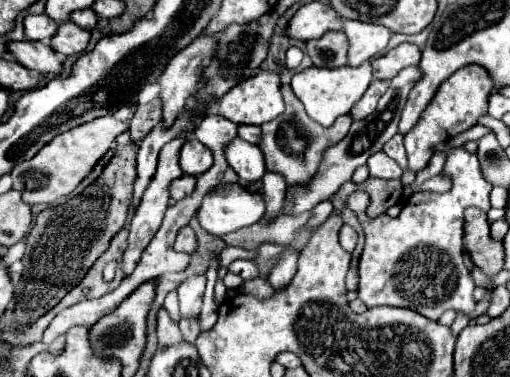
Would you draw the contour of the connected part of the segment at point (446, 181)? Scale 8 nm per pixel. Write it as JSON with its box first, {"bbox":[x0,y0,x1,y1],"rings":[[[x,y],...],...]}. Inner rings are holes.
{"bbox":[406,174,452,199],"rings":[[[440,174],[438,176],[435,176],[429,180],[427,180],[421,187],[419,187],[417,190],[413,191],[412,193],[408,194],[406,196],[406,199],[414,194],[415,192],[419,191],[433,191],[438,193],[447,192],[452,187],[452,182],[450,178],[446,178],[446,176]]]}

